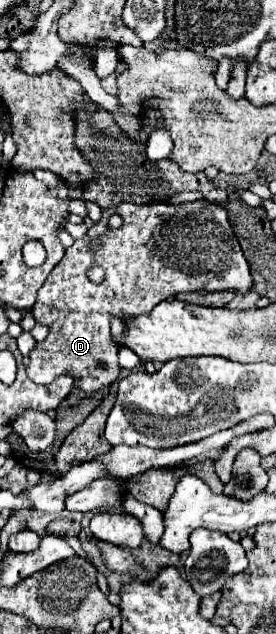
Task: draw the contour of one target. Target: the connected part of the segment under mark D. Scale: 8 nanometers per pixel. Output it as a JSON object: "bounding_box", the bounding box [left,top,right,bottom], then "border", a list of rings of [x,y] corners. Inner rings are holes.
{"bounding_box":[26,201,252,407],"border":[[[208,201],[142,207],[134,203],[120,203],[116,207],[104,209],[102,221],[94,223],[94,227],[88,229],[88,233],[82,239],[74,241],[74,245],[66,249],[62,261],[50,271],[46,283],[38,291],[38,299],[30,311],[34,321],[46,325],[50,333],[42,343],[36,343],[34,351],[28,355],[30,357],[30,365],[26,367],[28,377],[38,385],[50,385],[56,377],[64,373],[72,375],[74,385],[66,397],[66,401],[72,407],[78,405],[82,399],[90,397],[94,391],[100,391],[102,387],[112,384],[118,379],[121,368],[118,363],[119,347],[111,339],[110,315],[122,317],[124,313],[130,315],[150,313],[154,305],[176,295],[178,281],[194,281],[198,283],[196,289],[210,293],[234,291],[238,295],[248,295],[252,291],[252,275],[248,261],[244,259],[244,253],[228,223],[228,215],[220,205],[212,205]],[[110,215],[122,217],[124,223],[120,229],[108,231]],[[98,237],[102,239],[102,245],[96,251],[92,251],[90,243]],[[92,263],[98,263],[106,269],[106,279],[100,285],[90,283],[86,277],[86,269]]]}

